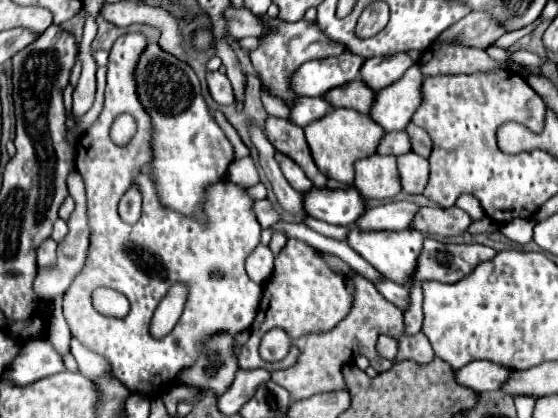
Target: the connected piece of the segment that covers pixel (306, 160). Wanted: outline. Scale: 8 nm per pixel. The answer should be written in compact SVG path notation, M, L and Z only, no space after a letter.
M270 116L266 120L266 136L278 152L284 152L288 158L296 160L296 164L300 164L300 168L304 168L306 176L314 182L316 188L326 188L326 176L314 164L308 142L304 138L304 130L300 126L292 124L288 120Z

